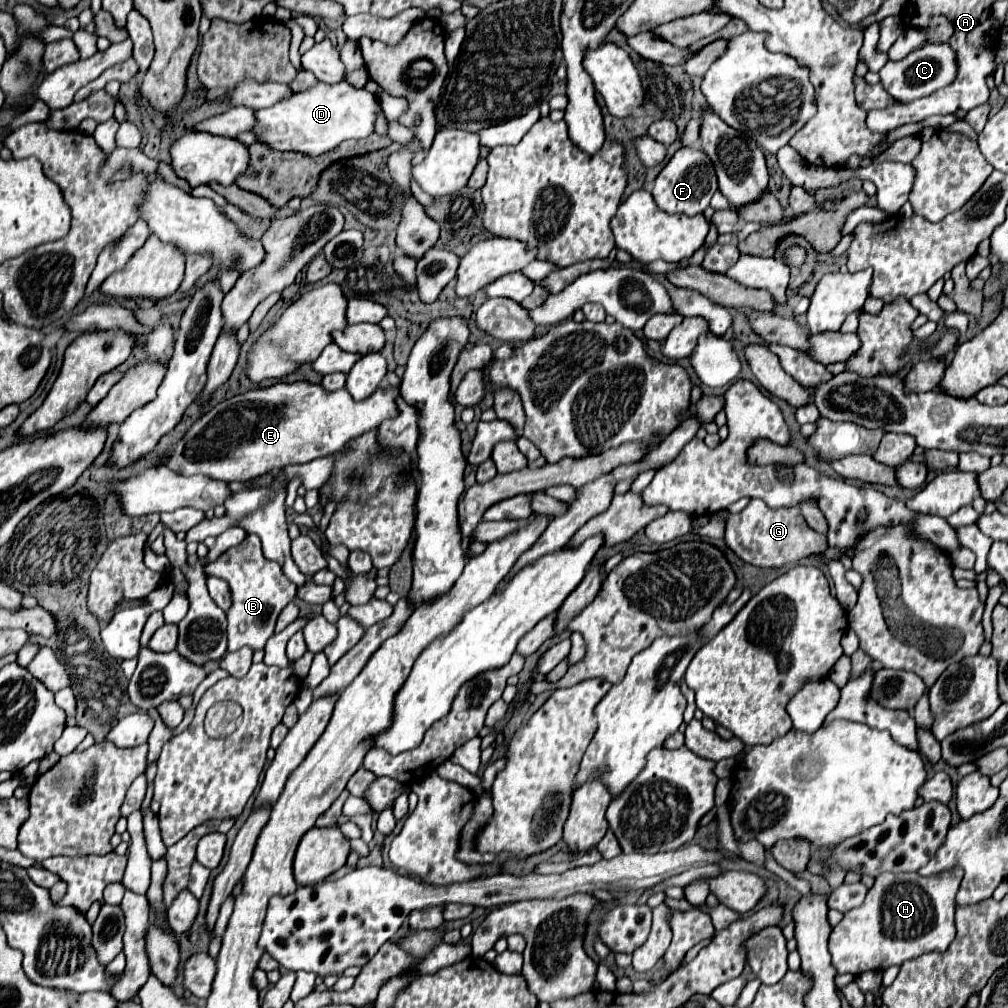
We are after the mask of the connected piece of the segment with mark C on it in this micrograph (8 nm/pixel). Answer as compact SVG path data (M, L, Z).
M942 42L942 44L926 44L926 46L918 48L918 50L912 50L902 60L886 62L884 68L880 70L880 82L886 88L886 92L890 96L894 96L896 100L912 102L912 100L922 98L922 96L900 96L900 94L924 94L924 96L930 96L938 88L944 88L944 86L952 84L956 80L956 74L958 74L956 52L952 50L952 46L948 42Z

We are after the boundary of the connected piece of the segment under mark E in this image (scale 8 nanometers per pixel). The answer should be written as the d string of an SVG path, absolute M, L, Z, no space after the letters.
M278 382L266 388L254 388L244 394L222 400L204 416L200 416L184 434L184 438L168 452L166 464L184 476L204 474L214 480L224 482L246 482L266 472L276 472L288 464L304 464L314 458L330 456L344 448L344 444L360 438L362 434L378 428L384 420L396 418L400 414L396 398L400 396L400 386L388 384L386 388L376 388L368 398L354 402L346 388L328 392L320 384L312 382Z

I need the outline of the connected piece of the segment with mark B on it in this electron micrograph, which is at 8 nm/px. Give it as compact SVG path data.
M248 534L242 544L226 550L214 562L204 564L204 572L208 576L218 576L226 580L232 590L232 608L230 608L230 614L226 614L228 652L238 650L242 646L250 646L252 650L264 648L268 638L274 634L274 624L280 610L294 600L298 588L282 574L280 564L264 558L260 548L260 538L254 534Z

